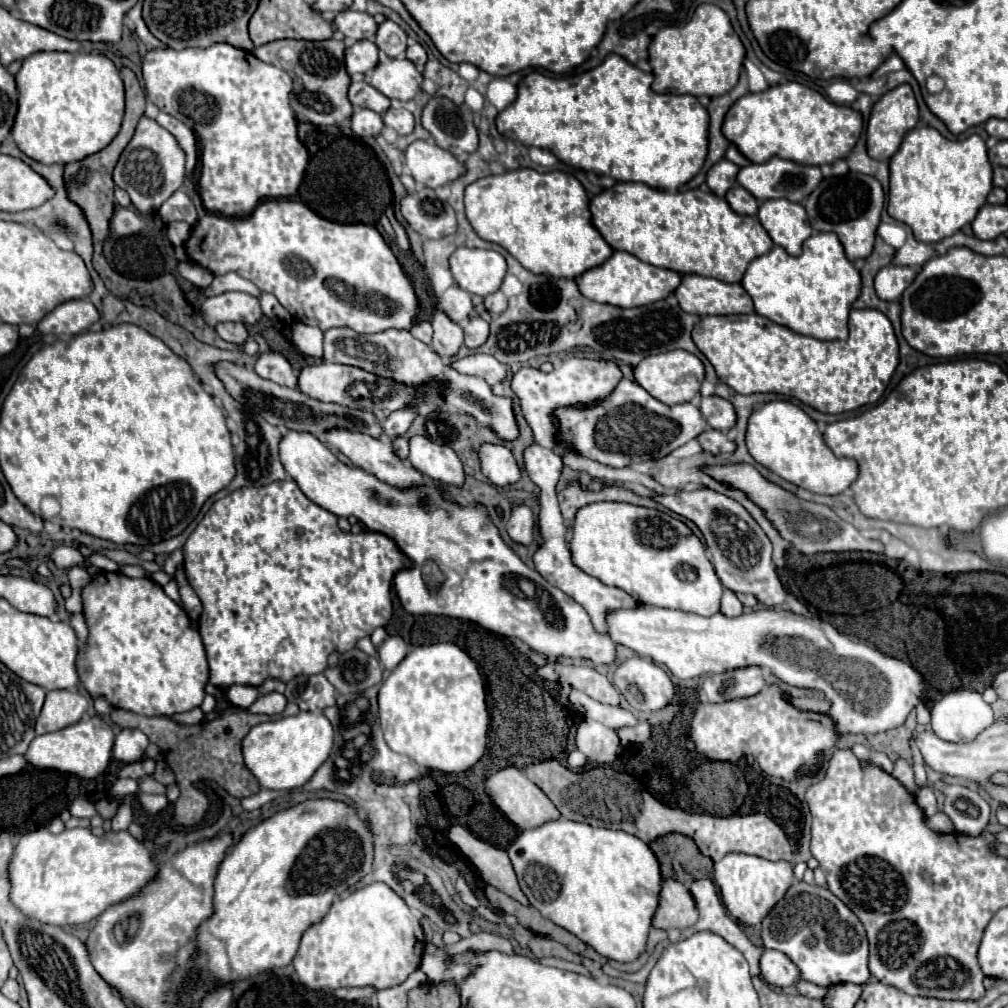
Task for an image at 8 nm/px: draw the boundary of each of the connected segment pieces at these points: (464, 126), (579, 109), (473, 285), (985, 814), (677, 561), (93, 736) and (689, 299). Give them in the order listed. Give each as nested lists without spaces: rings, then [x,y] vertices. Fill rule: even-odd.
[[[430,97],[420,121],[436,145],[452,155],[474,153],[478,149],[478,131],[472,119],[448,97]]]
[[[614,53],[608,55],[604,59],[604,63],[600,63],[596,69],[586,71],[586,73],[576,75],[576,77],[546,77],[546,75],[542,75],[538,71],[532,71],[532,73],[528,73],[520,81],[518,97],[514,99],[514,103],[510,107],[506,107],[502,113],[498,113],[498,117],[496,117],[496,129],[502,135],[510,137],[512,141],[520,141],[526,147],[548,149],[552,155],[556,155],[562,163],[566,163],[570,167],[584,169],[584,171],[594,171],[594,173],[602,173],[602,175],[610,175],[616,181],[640,181],[640,183],[646,183],[646,185],[656,187],[656,189],[662,189],[662,191],[676,191],[678,187],[682,187],[684,183],[688,183],[702,169],[702,163],[704,163],[706,153],[708,153],[708,111],[692,95],[672,95],[672,93],[660,95],[660,93],[654,93],[650,89],[652,79],[654,79],[652,73],[640,71],[638,67],[634,67],[632,63],[628,63],[626,59],[622,59],[620,55],[614,55]]]
[[[462,247],[450,255],[450,271],[458,287],[472,295],[486,297],[500,289],[506,261],[498,251]]]
[[[938,783],[938,789],[946,793],[942,811],[952,819],[958,833],[980,835],[986,829],[990,819],[990,805],[980,793],[962,785],[944,783]]]
[[[628,503],[586,505],[576,513],[574,525],[570,529],[568,547],[572,553],[572,561],[580,571],[600,579],[606,585],[614,585],[628,591],[640,603],[680,609],[702,617],[710,617],[720,611],[722,585],[718,575],[714,573],[714,567],[706,557],[704,545],[682,521],[674,519],[668,513],[662,513],[658,509],[648,509],[648,507],[636,507]]]
[[[94,715],[86,721],[82,719],[82,721],[66,727],[66,729],[36,737],[26,751],[26,759],[34,767],[56,769],[62,773],[78,775],[82,779],[94,779],[94,777],[102,775],[104,769],[110,765],[112,743],[114,743],[112,727],[100,715]]]
[[[682,275],[680,287],[674,291],[680,307],[686,313],[696,313],[696,315],[740,315],[740,313],[752,313],[752,299],[744,291],[740,283],[724,283],[712,277],[702,277],[702,275]]]

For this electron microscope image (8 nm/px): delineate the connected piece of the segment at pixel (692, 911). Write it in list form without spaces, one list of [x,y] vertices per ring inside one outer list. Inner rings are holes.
[[[664,879],[660,905],[654,917],[654,927],[658,929],[686,929],[696,923],[698,911],[696,903],[686,885],[676,879]]]

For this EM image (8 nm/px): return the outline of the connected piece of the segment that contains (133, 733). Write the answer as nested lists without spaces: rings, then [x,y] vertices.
[[[122,729],[120,735],[116,735],[116,743],[114,743],[114,757],[118,761],[124,761],[124,763],[134,763],[134,761],[140,761],[144,757],[144,749],[148,747],[148,737],[138,731],[138,729]]]

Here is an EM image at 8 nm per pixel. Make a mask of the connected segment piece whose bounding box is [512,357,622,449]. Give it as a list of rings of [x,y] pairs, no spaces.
[[[570,357],[556,365],[550,373],[540,369],[522,367],[512,377],[512,391],[520,401],[520,409],[534,431],[534,439],[538,445],[552,449],[556,445],[556,419],[552,411],[560,405],[574,405],[574,403],[596,403],[598,399],[606,397],[622,379],[622,373],[614,361],[602,359],[584,359],[584,357]]]

